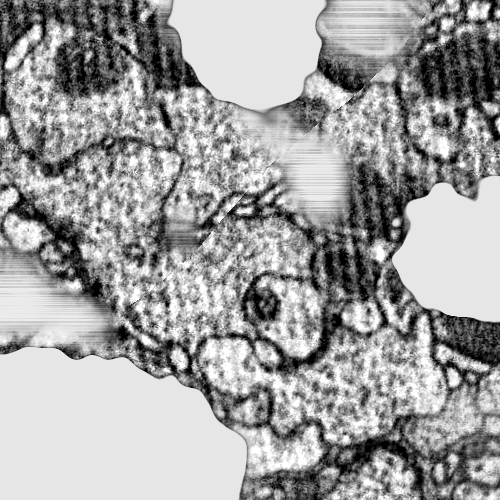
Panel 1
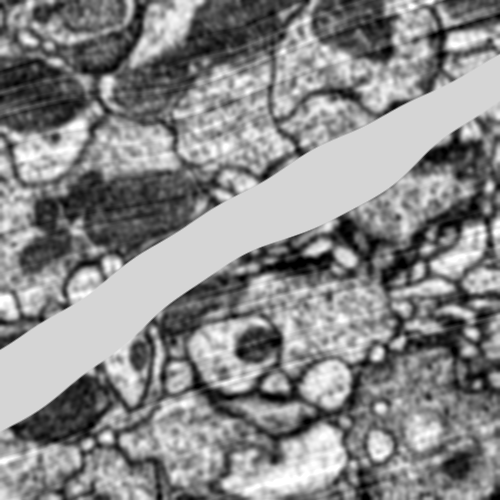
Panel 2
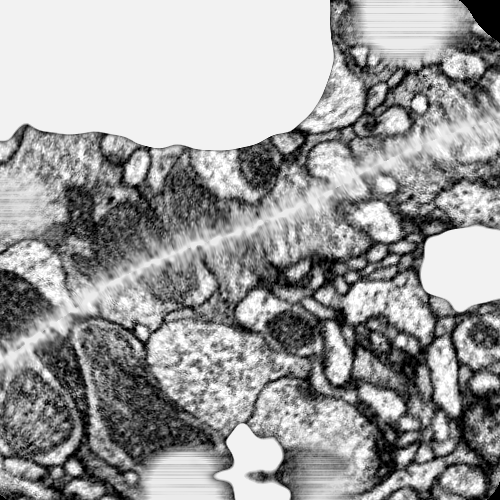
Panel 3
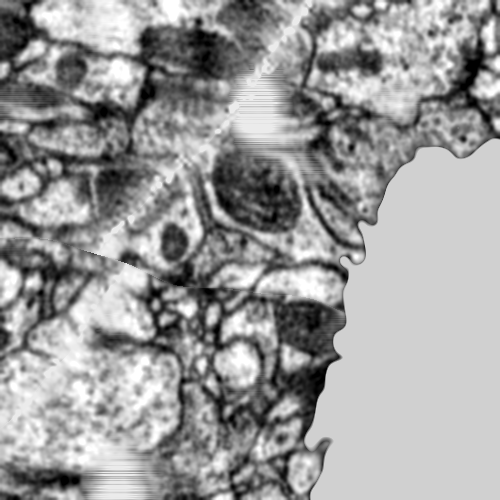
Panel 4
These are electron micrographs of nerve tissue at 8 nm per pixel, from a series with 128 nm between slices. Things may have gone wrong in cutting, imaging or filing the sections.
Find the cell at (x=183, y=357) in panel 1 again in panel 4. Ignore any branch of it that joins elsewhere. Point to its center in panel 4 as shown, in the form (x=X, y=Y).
(x=234, y=277)

